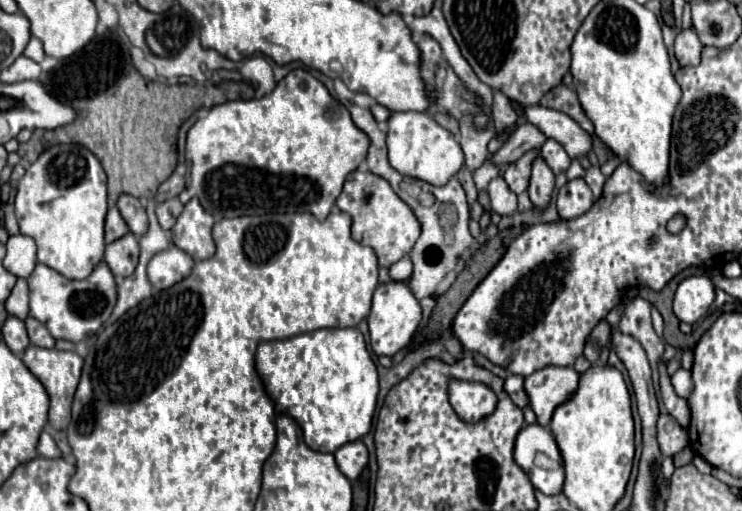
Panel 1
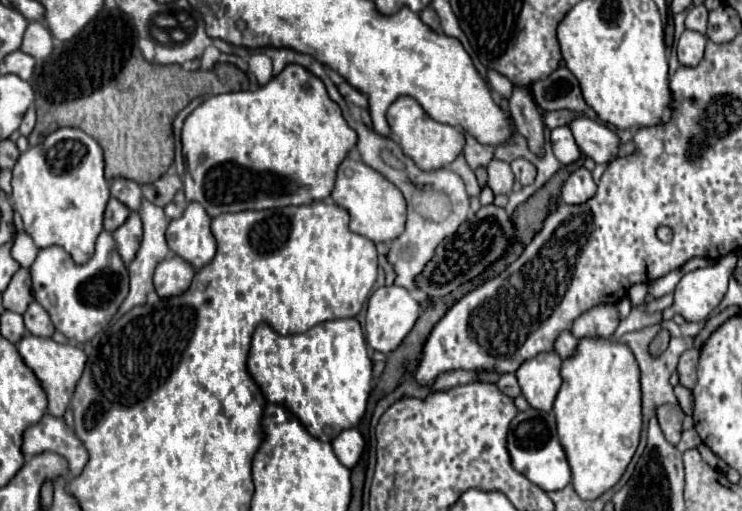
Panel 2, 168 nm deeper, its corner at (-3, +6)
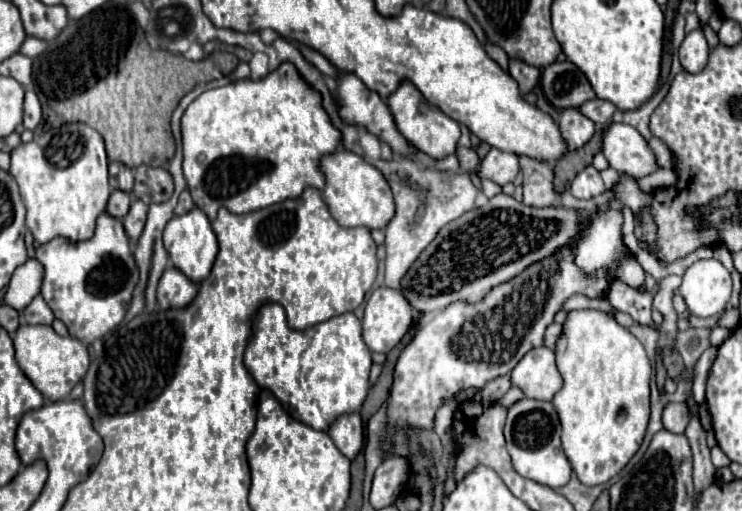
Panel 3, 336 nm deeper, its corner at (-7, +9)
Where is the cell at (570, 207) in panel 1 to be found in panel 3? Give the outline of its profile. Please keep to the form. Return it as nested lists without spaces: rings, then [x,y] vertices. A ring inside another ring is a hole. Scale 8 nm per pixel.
[[[586,166],[582,172],[578,172],[570,186],[570,194],[580,200],[590,200],[602,192],[606,192],[606,188],[602,184],[600,172],[594,166]]]

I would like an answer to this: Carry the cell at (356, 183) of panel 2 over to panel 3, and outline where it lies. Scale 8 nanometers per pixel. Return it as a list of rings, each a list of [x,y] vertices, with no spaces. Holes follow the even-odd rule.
[[[338,150],[330,156],[324,156],[320,166],[326,174],[326,188],[322,190],[322,196],[340,226],[364,226],[368,230],[386,228],[386,224],[394,218],[394,196],[390,192],[390,184],[386,184],[386,178],[382,172],[378,172],[378,168],[350,150]]]

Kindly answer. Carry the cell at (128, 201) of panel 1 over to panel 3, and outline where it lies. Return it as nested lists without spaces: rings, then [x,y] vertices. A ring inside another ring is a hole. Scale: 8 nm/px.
[[[112,162],[110,164],[110,188],[122,190],[122,192],[132,192],[132,188],[134,188],[132,170],[120,162]]]

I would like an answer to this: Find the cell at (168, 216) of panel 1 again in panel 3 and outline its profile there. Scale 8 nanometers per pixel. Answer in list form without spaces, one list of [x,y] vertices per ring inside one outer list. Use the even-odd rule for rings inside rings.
[[[184,190],[182,194],[180,194],[180,198],[178,198],[178,204],[176,204],[176,214],[186,214],[188,210],[192,210],[194,208],[194,202],[192,202],[192,198],[190,198],[190,192],[188,190]]]

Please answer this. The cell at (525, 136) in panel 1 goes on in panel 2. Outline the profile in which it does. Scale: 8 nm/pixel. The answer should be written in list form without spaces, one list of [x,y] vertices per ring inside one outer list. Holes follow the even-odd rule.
[[[562,109],[562,111],[552,111],[552,113],[544,113],[544,125],[548,129],[554,129],[554,127],[560,127],[560,125],[566,125],[570,123],[572,119],[576,119],[580,113],[576,111],[570,111],[570,109]]]

